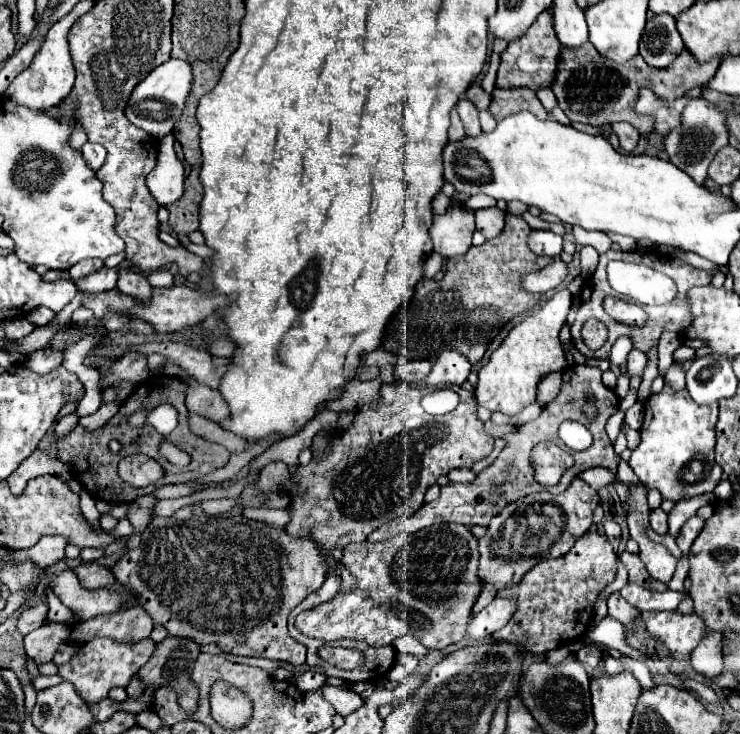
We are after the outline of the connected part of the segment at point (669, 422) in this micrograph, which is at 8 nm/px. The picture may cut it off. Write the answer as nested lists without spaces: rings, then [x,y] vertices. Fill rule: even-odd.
[[[668,386],[660,394],[652,394],[644,404],[644,424],[640,428],[642,442],[628,460],[634,474],[648,488],[656,488],[664,500],[680,502],[684,498],[702,496],[712,492],[720,482],[722,468],[714,462],[716,446],[716,422],[718,422],[718,404],[698,406],[686,390],[672,392]],[[702,458],[706,464],[706,478],[700,478],[694,484],[680,480],[680,470],[692,460]]]

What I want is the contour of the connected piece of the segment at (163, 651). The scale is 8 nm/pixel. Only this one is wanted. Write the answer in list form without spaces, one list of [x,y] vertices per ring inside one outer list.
[[[166,636],[160,644],[156,644],[156,650],[152,654],[152,658],[140,668],[140,678],[146,682],[146,686],[172,686],[176,692],[180,692],[180,706],[186,712],[194,712],[196,704],[198,704],[198,690],[196,686],[190,682],[190,672],[192,666],[196,662],[200,654],[200,644],[192,642],[192,638],[172,638]]]

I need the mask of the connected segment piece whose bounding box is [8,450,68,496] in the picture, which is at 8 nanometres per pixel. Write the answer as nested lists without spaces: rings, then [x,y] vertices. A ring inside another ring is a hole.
[[[34,450],[32,456],[28,456],[8,478],[8,484],[10,484],[10,492],[20,496],[26,488],[26,482],[30,478],[36,478],[36,476],[42,476],[42,474],[60,474],[60,472],[68,472],[68,466],[58,462],[56,458],[40,452],[40,450]]]

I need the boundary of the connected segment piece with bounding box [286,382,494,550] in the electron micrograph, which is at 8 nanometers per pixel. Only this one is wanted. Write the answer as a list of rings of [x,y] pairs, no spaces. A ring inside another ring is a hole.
[[[404,382],[382,384],[378,402],[374,406],[364,406],[354,416],[352,426],[332,438],[322,456],[312,456],[306,466],[298,466],[292,474],[294,492],[288,508],[290,524],[286,530],[302,538],[312,538],[328,550],[344,548],[350,542],[364,542],[368,534],[382,524],[400,516],[412,516],[422,506],[426,488],[436,484],[438,476],[444,476],[454,468],[470,468],[476,460],[490,454],[494,438],[484,432],[482,420],[476,416],[478,404],[474,394],[462,386],[452,386],[452,390],[460,396],[458,406],[450,414],[430,416],[420,406],[422,390]],[[330,520],[336,520],[338,524],[330,526]]]

